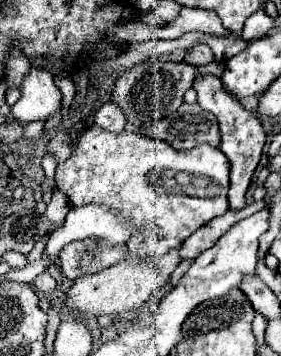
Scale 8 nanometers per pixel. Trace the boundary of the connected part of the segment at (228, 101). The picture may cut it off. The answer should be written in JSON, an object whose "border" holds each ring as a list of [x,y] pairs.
{"border":[[[197,76],[193,82],[193,88],[197,90],[197,104],[203,110],[209,110],[217,122],[219,122],[219,132],[221,132],[221,152],[229,158],[231,162],[231,188],[229,188],[229,208],[239,210],[245,206],[245,192],[249,188],[251,176],[261,160],[261,150],[265,142],[265,132],[261,128],[259,118],[245,110],[231,94],[227,94],[221,86],[221,80],[217,76]]]}

